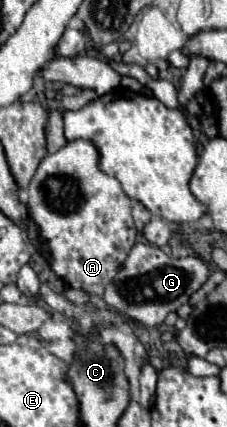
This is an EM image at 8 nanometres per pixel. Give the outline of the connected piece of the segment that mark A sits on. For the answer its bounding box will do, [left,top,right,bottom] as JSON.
[27,139,137,295]

